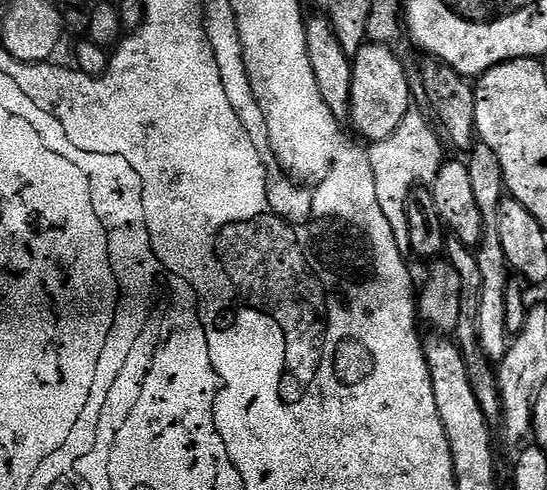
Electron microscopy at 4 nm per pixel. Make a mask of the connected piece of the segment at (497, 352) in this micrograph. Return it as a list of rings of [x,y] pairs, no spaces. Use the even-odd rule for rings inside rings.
[[[475,144],[468,153],[468,176],[472,178],[472,192],[476,194],[476,207],[482,216],[482,240],[476,246],[476,256],[480,267],[482,291],[478,295],[478,347],[487,358],[500,359],[506,354],[508,334],[504,319],[504,299],[506,287],[512,277],[512,270],[506,263],[504,247],[500,247],[498,230],[498,208],[504,196],[502,172],[498,157],[492,155],[492,147]]]

